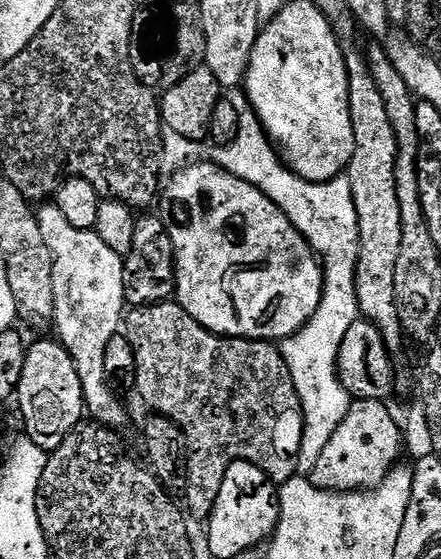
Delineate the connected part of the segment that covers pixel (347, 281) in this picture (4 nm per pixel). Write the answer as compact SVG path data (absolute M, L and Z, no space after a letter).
M248 106L241 108L239 138L212 150L212 163L235 174L235 178L243 178L243 182L251 182L251 186L263 190L263 194L267 194L267 198L271 198L271 202L275 202L279 210L287 214L295 230L299 230L323 265L321 305L305 327L279 344L281 356L287 362L287 370L291 370L303 414L303 442L299 446L297 471L309 474L315 469L323 449L351 405L349 392L337 377L339 346L343 344L347 330L351 330L353 323L359 319L354 270L357 267L357 243L361 231L357 225L355 198L351 198L351 182L345 174L323 182L311 182L297 176L285 165L273 141L266 134L265 127Z

